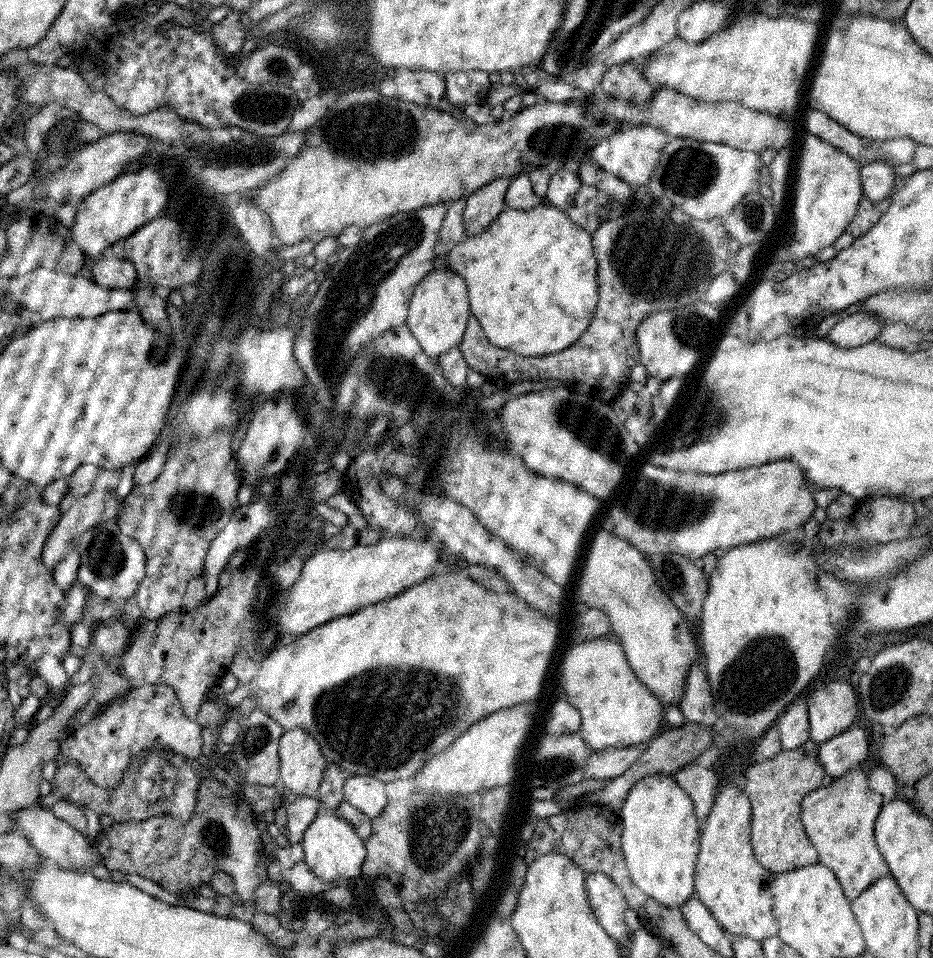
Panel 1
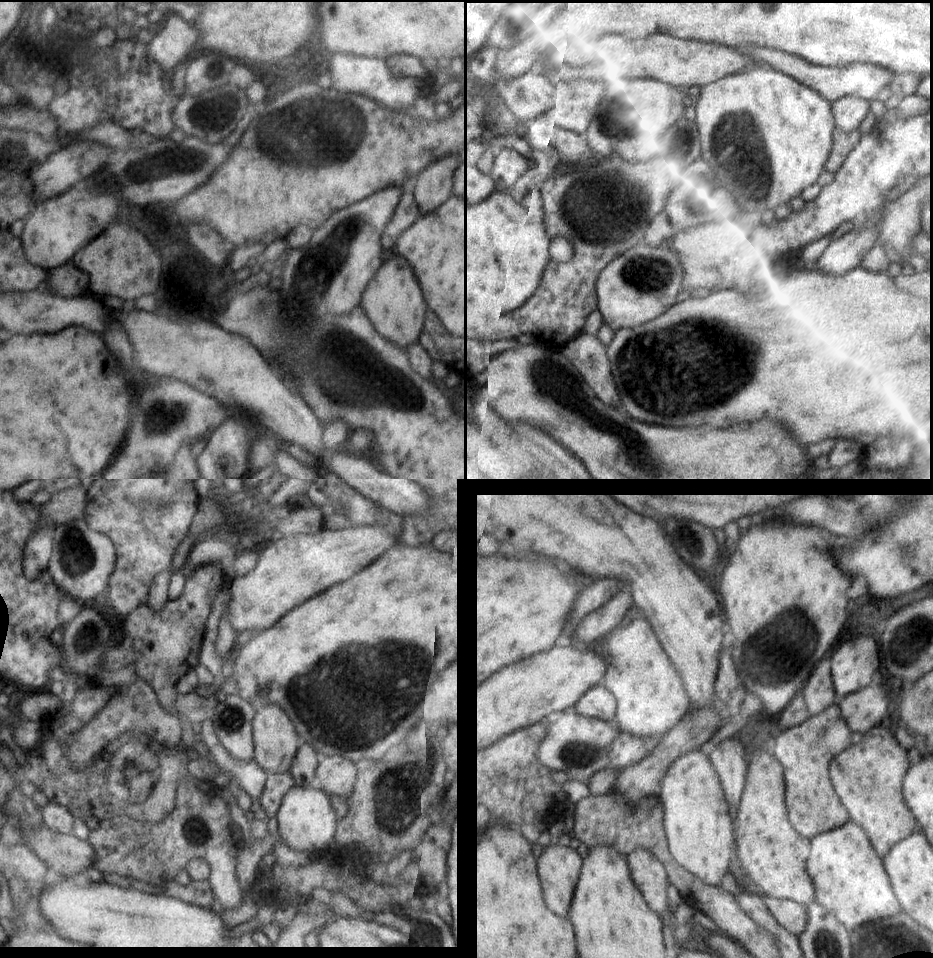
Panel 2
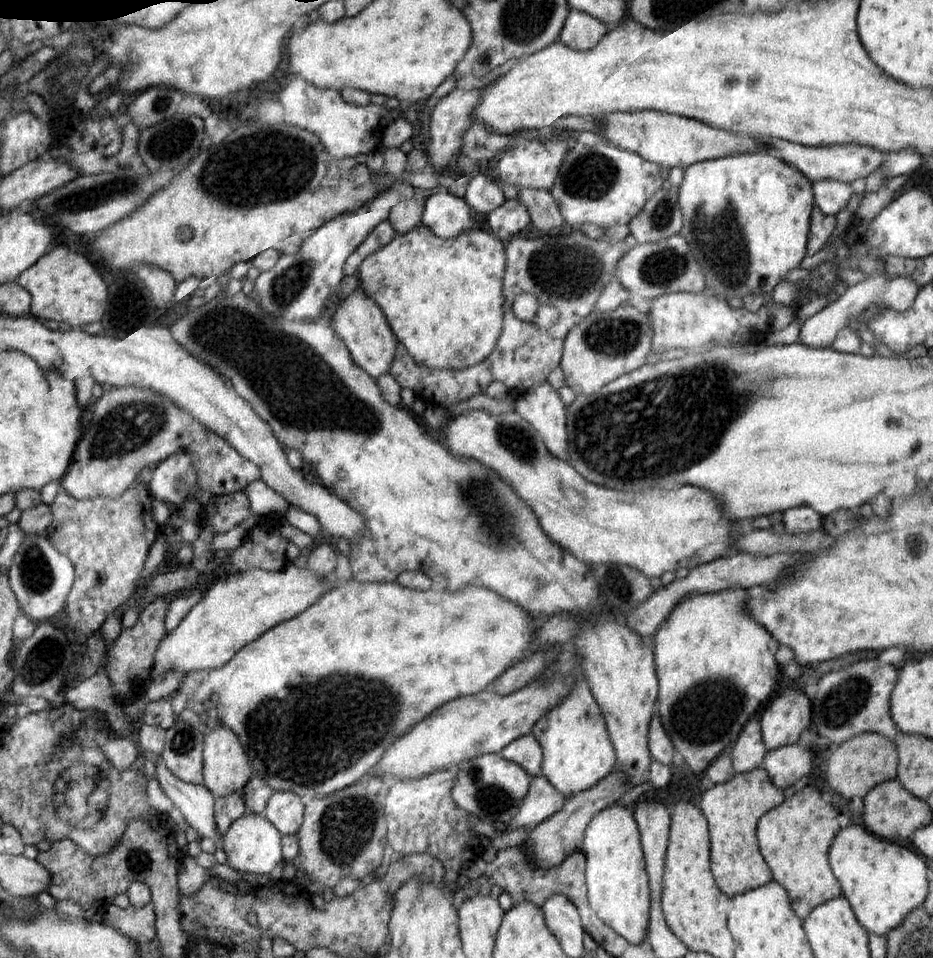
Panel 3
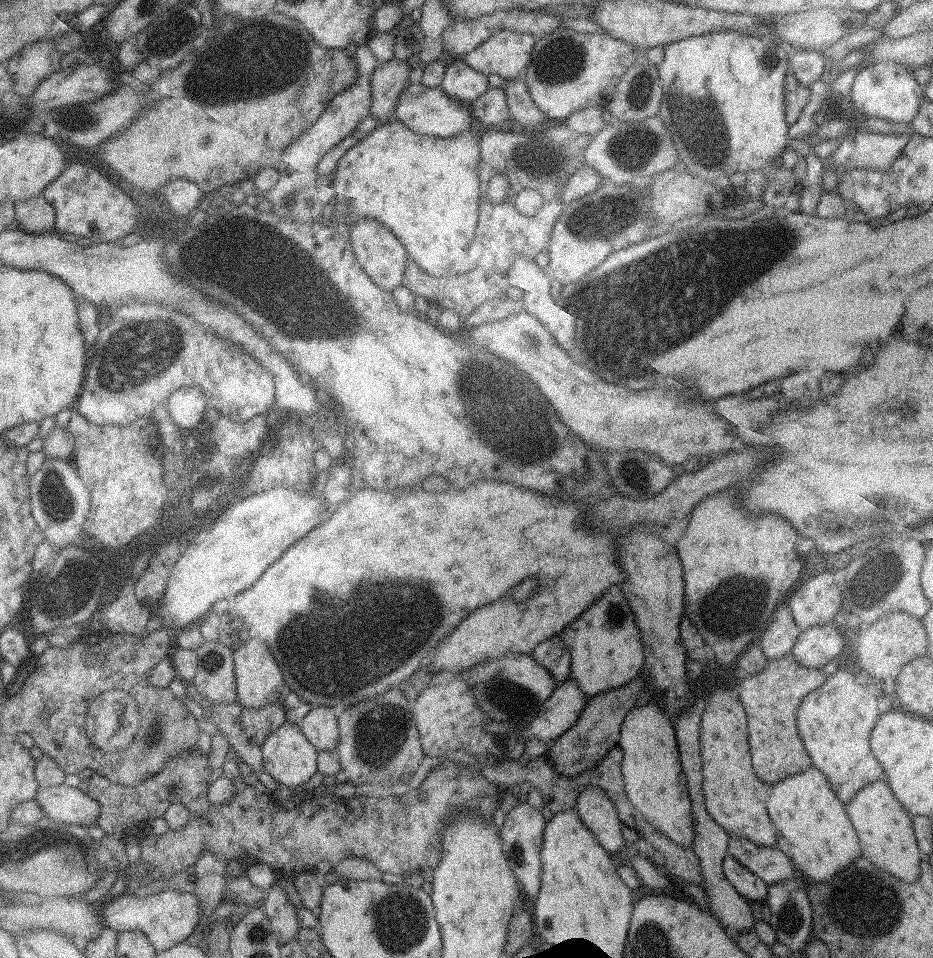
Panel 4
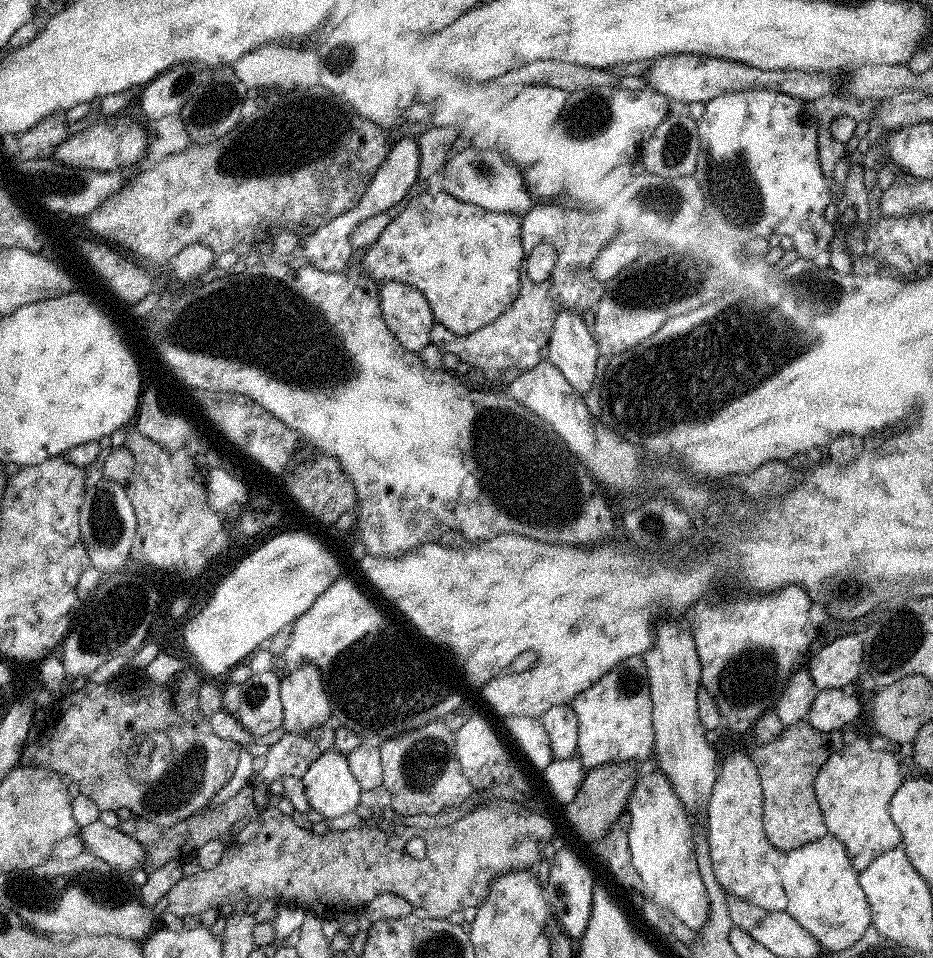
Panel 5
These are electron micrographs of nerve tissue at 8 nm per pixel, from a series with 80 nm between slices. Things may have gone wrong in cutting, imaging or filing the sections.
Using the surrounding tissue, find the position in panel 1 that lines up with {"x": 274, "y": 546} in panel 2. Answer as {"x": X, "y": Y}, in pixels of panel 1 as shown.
{"x": 306, "y": 560}

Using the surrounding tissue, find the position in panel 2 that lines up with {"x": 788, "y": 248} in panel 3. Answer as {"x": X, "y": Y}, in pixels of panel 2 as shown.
{"x": 809, "y": 165}

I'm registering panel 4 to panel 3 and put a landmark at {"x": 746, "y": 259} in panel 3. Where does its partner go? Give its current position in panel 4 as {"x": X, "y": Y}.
{"x": 727, "y": 134}

